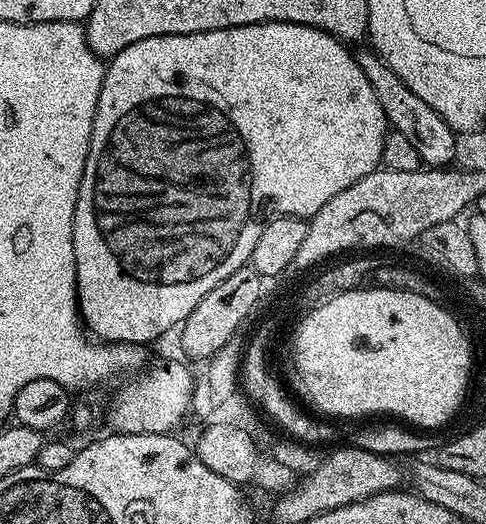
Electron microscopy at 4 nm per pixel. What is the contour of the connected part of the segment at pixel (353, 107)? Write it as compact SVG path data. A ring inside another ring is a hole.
M270 21L185 35L155 35L134 41L111 56L104 72L76 212L72 218L76 301L80 304L80 318L85 328L97 340L125 345L154 342L172 326L183 324L194 305L198 305L214 285L226 281L230 273L251 260L254 241L258 241L266 217L294 215L307 220L318 213L326 201L381 166L385 135L390 131L388 120L384 118L382 105L378 105L378 97L374 97L374 89L370 89L370 81L366 81L366 73L362 73L355 54L344 47L347 46L341 40L317 27Z

